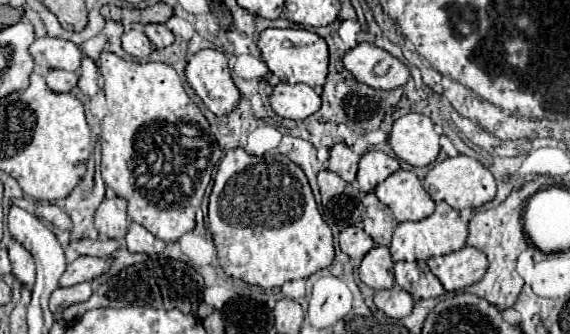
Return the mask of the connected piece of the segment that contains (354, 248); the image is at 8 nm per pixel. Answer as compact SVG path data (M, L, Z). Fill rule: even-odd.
M353 225L341 231L339 235L339 247L343 253L347 253L351 259L363 259L365 253L373 247L373 239L363 231L363 225Z

